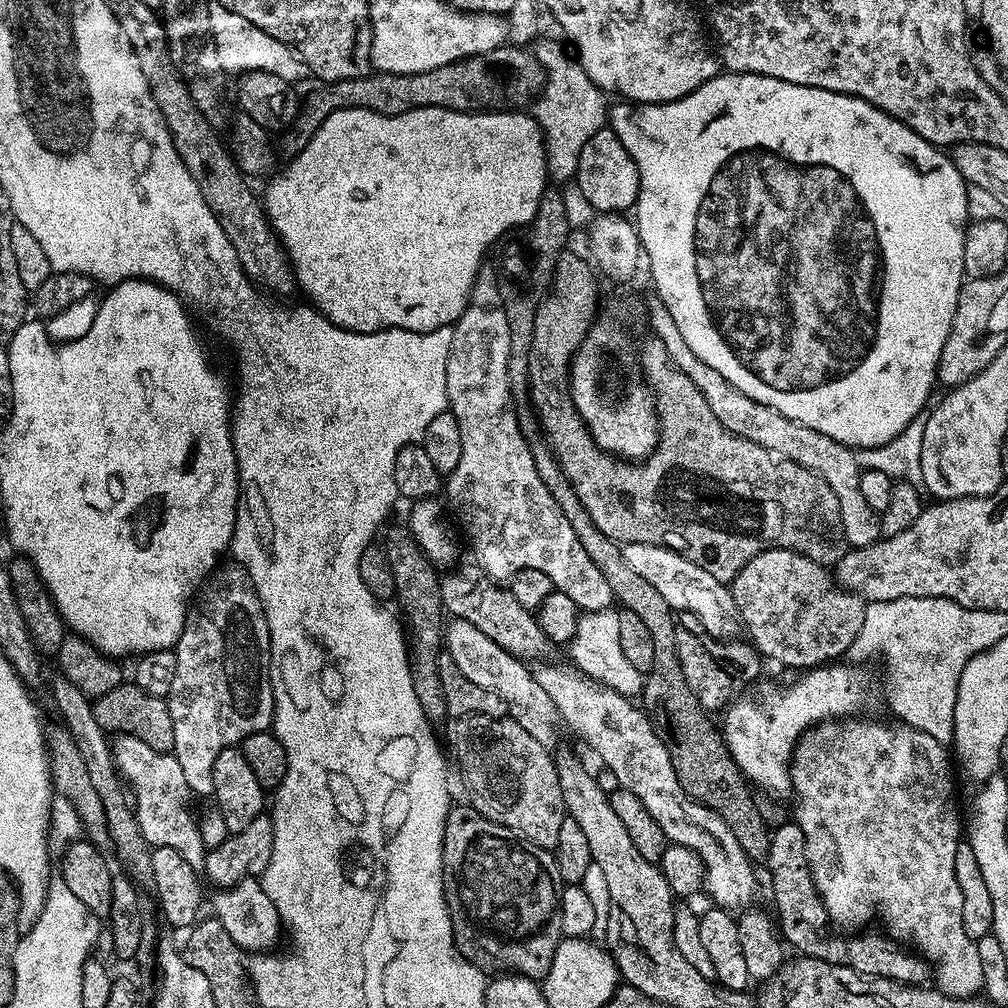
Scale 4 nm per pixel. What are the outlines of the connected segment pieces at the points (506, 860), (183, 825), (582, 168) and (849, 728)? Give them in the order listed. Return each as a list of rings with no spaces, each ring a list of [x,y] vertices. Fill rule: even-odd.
[[[464,804],[449,807],[442,842],[444,897],[456,948],[485,974],[525,976],[540,982],[550,970],[564,936],[560,909],[562,883],[556,857],[547,848],[525,844],[520,837],[512,835],[510,829],[488,820],[477,808]]]
[[[117,735],[111,747],[116,771],[130,793],[138,830],[142,830],[144,841],[152,848],[174,850],[190,867],[203,869],[206,843],[192,813],[194,797],[186,786],[178,758],[171,752],[152,750],[146,743],[130,736]]]
[[[608,126],[600,128],[598,134],[594,134],[582,148],[574,180],[583,198],[600,214],[620,214],[629,211],[635,205],[640,189],[637,164]]]
[[[841,718],[835,722],[818,724],[800,737],[800,742],[792,753],[791,795],[796,796],[794,823],[800,827],[804,835],[808,869],[812,871],[812,881],[818,890],[820,901],[828,912],[829,921],[844,930],[867,929],[864,927],[875,918],[877,912],[881,922],[884,923],[886,930],[884,932],[891,939],[911,946],[925,961],[934,965],[934,984],[939,991],[947,996],[976,996],[984,987],[982,958],[978,958],[976,941],[968,937],[965,927],[962,926],[962,890],[958,890],[958,880],[954,878],[954,854],[962,842],[962,816],[961,813],[960,816],[956,813],[956,804],[952,801],[956,792],[952,789],[953,761],[950,759],[949,749],[934,738],[930,738],[930,734],[922,734],[922,730],[912,728],[909,724],[899,722],[883,724],[880,720],[860,719]]]

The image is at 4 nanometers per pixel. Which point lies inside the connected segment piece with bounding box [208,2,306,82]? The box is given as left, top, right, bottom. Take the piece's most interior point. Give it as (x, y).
(242, 48)

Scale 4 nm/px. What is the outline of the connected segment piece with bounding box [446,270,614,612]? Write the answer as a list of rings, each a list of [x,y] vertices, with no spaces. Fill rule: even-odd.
[[[488,270],[481,271],[476,277],[466,310],[451,325],[451,329],[452,341],[446,362],[446,394],[449,409],[458,422],[458,431],[462,433],[462,458],[458,458],[458,466],[454,466],[454,470],[446,477],[446,504],[451,515],[460,519],[460,524],[472,543],[475,563],[480,565],[491,580],[497,582],[511,581],[518,570],[542,570],[542,574],[550,578],[553,589],[566,594],[566,598],[574,601],[577,609],[584,612],[611,609],[614,597],[610,582],[606,582],[606,578],[602,578],[602,570],[590,562],[590,554],[582,550],[582,542],[578,542],[574,526],[566,522],[566,514],[562,514],[558,502],[554,502],[550,490],[546,490],[546,482],[538,478],[532,445],[520,429],[508,381],[508,359],[512,353],[514,333],[508,325],[508,312],[504,309],[500,288]]]

